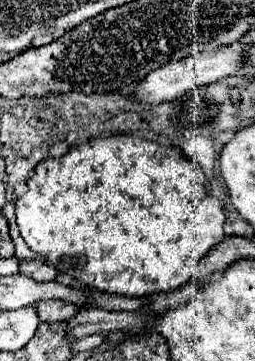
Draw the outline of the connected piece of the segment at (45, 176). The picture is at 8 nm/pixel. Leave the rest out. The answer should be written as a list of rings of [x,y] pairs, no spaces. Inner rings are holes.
[[[114,135],[108,139],[90,139],[84,145],[70,147],[70,151],[64,157],[48,157],[42,163],[38,163],[34,177],[28,179],[28,193],[16,199],[16,219],[18,219],[20,235],[28,243],[28,247],[40,257],[44,257],[46,261],[50,261],[60,273],[66,273],[78,279],[78,283],[96,291],[124,295],[124,297],[146,297],[160,291],[174,291],[184,283],[188,283],[196,275],[198,261],[206,255],[206,251],[224,239],[226,217],[224,217],[222,203],[210,195],[208,179],[200,169],[200,165],[190,157],[182,155],[180,149],[176,149],[174,145],[162,147],[158,143],[144,141],[136,135]]]

